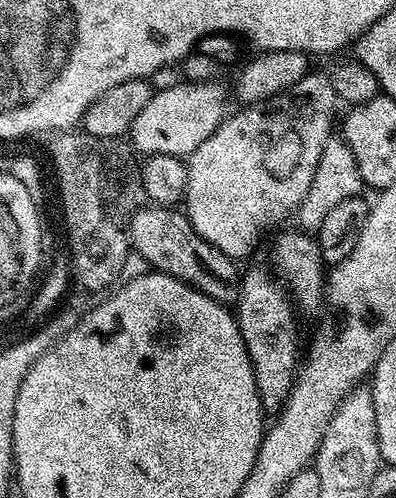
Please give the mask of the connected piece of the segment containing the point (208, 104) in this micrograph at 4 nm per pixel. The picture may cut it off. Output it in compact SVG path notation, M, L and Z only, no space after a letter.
M181 80L174 88L155 91L150 104L146 104L146 108L142 108L138 116L134 116L134 124L130 131L131 145L144 156L169 154L175 158L184 158L192 155L195 149L219 128L229 113L230 90L222 83L220 80L214 82Z

